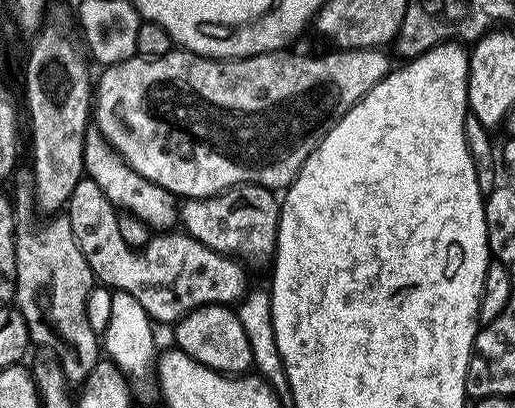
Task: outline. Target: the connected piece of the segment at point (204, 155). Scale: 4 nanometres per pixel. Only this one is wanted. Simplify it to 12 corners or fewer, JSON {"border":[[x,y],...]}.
{"border":[[380,47],[109,65],[94,125],[172,195],[291,185]]}

